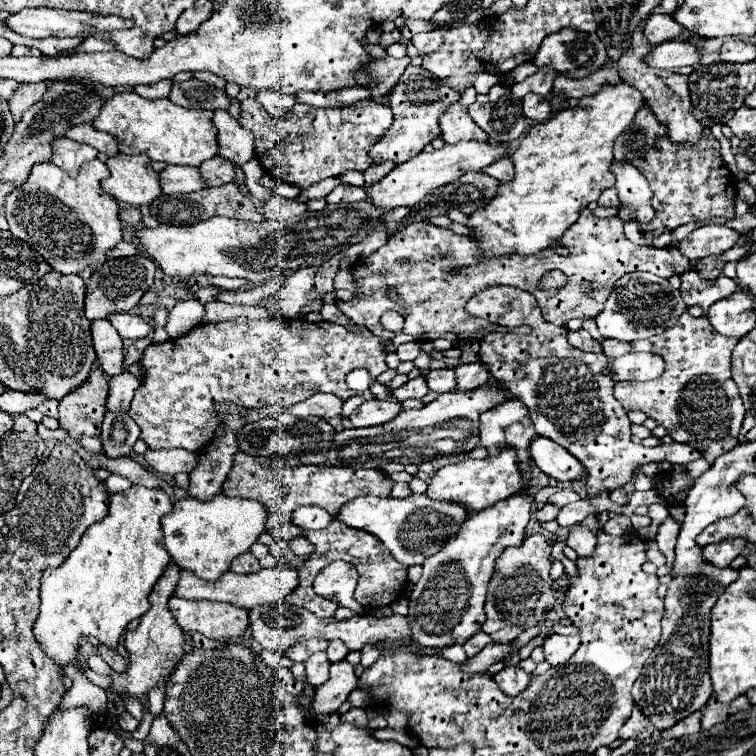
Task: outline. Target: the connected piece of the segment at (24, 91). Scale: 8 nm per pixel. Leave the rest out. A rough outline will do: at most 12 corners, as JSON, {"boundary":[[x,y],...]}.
{"boundary":[[22,83],[8,101],[14,121],[46,93],[46,83]]}

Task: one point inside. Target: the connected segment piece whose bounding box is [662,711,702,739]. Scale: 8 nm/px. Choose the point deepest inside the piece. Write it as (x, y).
(690, 725)

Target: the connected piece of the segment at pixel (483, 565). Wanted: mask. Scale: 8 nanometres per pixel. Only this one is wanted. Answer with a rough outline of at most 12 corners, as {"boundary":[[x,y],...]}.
{"boundary":[[532,497],[472,513],[422,563],[406,617],[416,643],[464,643],[486,619],[502,549]]}

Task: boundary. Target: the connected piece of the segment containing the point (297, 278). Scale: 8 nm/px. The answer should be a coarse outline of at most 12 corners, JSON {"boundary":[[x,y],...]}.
{"boundary":[[316,265],[286,279],[268,309],[286,319],[300,317],[314,287]]}

